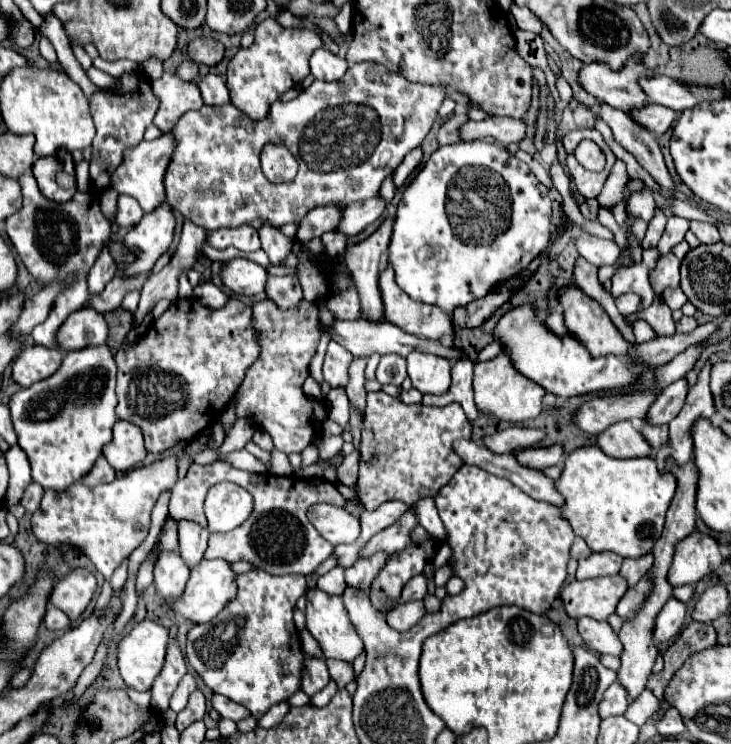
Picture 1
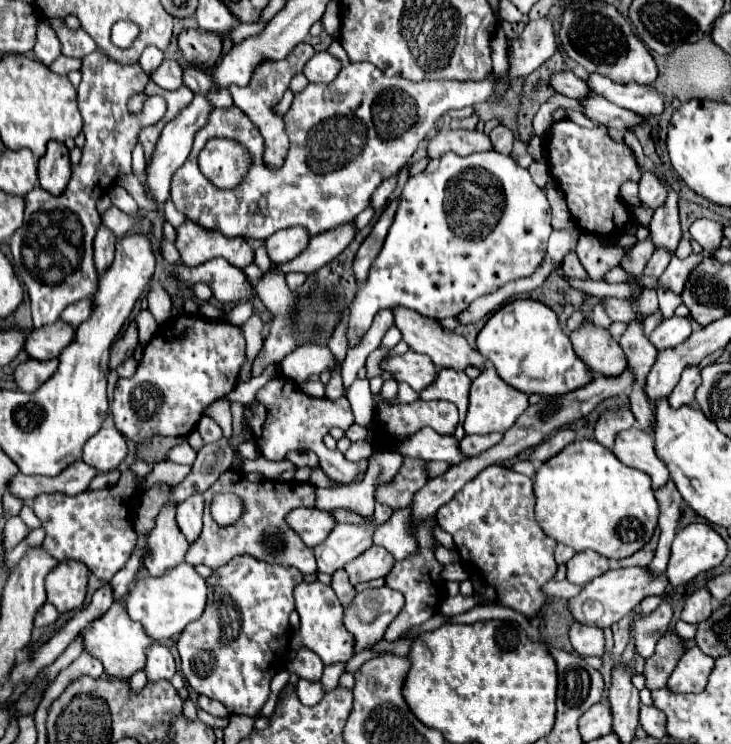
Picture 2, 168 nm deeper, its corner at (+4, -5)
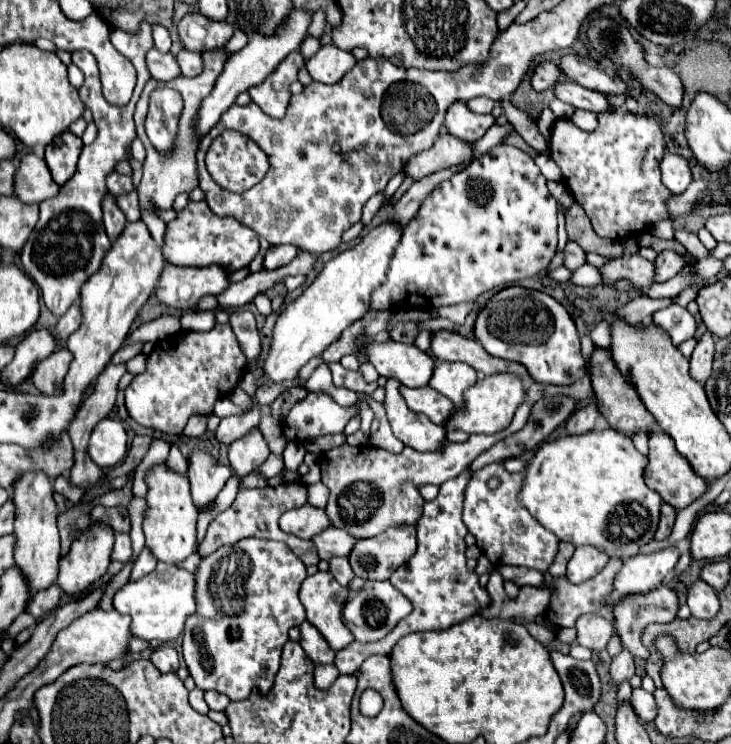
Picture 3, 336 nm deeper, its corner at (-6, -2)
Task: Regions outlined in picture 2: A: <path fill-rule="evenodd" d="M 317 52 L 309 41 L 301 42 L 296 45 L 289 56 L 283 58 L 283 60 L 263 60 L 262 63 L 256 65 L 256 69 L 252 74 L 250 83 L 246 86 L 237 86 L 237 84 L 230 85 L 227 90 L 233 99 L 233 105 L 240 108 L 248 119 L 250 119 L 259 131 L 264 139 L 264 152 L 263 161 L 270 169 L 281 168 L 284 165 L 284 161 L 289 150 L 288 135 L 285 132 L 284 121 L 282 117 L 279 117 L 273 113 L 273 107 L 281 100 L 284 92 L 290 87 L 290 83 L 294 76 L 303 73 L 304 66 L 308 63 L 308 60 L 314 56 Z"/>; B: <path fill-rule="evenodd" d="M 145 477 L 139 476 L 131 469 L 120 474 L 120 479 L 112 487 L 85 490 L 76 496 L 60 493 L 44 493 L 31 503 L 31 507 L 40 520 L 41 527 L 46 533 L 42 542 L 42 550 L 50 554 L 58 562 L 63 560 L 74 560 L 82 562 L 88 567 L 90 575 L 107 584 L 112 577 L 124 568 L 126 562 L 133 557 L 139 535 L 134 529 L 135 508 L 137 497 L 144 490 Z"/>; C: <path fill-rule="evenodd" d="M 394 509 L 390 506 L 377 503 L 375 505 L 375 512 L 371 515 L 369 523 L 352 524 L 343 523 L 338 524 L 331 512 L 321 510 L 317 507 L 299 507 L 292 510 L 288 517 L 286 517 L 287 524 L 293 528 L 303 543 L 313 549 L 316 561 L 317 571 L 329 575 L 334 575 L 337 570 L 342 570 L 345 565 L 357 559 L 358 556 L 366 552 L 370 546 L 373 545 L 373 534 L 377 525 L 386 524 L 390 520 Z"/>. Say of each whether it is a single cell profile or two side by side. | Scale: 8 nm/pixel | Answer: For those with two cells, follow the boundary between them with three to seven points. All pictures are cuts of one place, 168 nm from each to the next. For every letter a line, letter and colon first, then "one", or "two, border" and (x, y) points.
A: one
B: one
C: two, border (336, 522), (329, 534), (312, 548)

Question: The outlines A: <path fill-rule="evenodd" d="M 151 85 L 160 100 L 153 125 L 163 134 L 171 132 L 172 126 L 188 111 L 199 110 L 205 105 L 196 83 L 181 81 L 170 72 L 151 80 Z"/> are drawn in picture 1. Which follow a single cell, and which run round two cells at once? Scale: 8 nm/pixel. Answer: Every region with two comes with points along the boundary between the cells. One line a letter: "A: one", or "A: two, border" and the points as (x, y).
A: one

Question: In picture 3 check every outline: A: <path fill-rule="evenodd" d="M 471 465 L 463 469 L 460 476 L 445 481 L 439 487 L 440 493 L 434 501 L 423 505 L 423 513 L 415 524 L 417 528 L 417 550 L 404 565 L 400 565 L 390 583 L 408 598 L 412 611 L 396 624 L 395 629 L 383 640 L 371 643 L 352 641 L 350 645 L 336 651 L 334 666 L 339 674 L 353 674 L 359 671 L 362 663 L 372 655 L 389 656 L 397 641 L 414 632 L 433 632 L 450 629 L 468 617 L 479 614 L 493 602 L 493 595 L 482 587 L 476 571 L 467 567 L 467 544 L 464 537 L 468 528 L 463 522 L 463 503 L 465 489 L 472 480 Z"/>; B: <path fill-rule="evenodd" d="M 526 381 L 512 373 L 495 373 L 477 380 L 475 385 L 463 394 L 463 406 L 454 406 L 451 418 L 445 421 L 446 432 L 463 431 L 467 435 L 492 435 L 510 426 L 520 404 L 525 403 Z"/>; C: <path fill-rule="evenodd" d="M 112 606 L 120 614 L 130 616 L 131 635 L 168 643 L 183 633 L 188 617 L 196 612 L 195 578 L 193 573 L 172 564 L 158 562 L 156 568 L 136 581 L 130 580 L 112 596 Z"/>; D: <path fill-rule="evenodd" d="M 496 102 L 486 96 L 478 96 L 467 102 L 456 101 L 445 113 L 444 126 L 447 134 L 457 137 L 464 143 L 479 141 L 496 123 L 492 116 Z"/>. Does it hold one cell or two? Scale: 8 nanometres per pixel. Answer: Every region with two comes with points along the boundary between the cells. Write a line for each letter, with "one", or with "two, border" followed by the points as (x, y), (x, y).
A: one
B: one
C: one
D: two, border (467, 102), (467, 106), (473, 112), (490, 114)

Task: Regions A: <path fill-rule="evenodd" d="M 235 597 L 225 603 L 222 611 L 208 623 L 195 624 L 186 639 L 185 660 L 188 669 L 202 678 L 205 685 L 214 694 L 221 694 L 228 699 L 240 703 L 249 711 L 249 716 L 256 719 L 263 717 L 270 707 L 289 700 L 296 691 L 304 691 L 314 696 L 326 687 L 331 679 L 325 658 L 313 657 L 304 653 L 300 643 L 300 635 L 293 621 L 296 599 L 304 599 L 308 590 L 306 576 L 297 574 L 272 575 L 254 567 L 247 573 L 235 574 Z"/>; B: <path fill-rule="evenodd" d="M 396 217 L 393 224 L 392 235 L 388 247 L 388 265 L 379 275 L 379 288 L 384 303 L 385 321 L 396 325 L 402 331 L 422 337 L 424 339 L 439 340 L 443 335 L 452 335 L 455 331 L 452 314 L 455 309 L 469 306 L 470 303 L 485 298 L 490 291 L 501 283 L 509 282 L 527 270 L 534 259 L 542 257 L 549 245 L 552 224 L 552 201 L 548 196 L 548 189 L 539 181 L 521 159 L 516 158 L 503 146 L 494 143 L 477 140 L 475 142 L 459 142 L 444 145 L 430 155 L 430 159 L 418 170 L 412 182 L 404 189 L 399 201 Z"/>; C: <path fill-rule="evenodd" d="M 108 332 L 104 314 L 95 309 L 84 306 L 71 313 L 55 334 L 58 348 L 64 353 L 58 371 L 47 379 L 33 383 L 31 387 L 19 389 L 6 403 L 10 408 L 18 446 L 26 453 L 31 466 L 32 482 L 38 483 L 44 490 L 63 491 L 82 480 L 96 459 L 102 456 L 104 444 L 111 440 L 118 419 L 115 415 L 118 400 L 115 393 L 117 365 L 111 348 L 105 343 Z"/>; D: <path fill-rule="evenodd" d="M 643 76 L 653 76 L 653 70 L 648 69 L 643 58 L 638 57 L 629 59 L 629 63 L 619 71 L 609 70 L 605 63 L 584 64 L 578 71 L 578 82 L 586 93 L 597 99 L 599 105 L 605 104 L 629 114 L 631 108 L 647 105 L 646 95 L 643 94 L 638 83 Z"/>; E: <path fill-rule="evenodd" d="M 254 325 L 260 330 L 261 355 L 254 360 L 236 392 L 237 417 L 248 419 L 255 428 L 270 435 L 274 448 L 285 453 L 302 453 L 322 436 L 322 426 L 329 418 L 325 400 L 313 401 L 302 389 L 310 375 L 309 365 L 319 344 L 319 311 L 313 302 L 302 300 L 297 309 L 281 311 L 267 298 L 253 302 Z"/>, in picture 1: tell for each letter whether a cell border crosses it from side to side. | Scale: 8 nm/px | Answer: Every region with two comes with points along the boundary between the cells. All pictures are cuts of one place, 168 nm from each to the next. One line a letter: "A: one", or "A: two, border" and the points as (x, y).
A: two, border (305, 653), (302, 656), (301, 689)
B: two, border (388, 264), (394, 273), (395, 282), (409, 296), (420, 302), (437, 305), (451, 314)
C: two, border (104, 341), (102, 344), (83, 346), (64, 354)
D: one
E: one

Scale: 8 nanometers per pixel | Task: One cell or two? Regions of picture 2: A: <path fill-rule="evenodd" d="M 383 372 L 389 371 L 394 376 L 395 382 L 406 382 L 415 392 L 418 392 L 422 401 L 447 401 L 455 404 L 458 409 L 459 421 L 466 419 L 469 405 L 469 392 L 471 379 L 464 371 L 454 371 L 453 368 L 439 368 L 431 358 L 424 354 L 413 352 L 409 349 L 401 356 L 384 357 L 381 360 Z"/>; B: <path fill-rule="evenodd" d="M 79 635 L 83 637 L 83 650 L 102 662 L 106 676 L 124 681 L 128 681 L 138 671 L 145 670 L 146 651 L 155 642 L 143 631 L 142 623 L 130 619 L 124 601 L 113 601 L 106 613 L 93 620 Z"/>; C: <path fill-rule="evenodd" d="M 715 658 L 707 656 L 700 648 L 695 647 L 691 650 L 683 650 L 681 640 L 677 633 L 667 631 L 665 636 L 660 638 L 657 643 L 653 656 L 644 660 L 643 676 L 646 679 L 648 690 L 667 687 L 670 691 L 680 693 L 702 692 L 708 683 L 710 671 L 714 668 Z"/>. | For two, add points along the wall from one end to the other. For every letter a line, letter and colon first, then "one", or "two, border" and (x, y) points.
A: two, border (440, 368), (435, 379), (418, 392)
B: one
C: two, border (685, 651), (667, 678), (667, 686)

